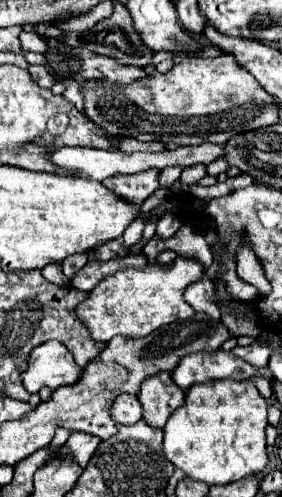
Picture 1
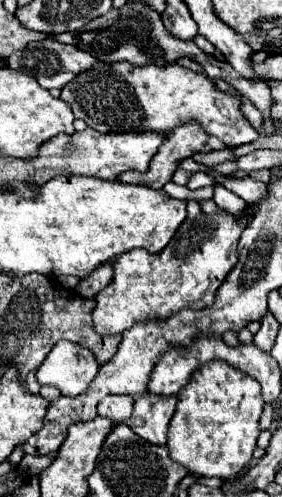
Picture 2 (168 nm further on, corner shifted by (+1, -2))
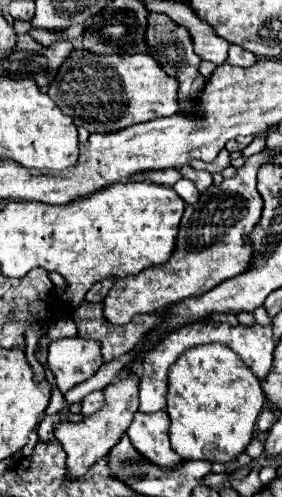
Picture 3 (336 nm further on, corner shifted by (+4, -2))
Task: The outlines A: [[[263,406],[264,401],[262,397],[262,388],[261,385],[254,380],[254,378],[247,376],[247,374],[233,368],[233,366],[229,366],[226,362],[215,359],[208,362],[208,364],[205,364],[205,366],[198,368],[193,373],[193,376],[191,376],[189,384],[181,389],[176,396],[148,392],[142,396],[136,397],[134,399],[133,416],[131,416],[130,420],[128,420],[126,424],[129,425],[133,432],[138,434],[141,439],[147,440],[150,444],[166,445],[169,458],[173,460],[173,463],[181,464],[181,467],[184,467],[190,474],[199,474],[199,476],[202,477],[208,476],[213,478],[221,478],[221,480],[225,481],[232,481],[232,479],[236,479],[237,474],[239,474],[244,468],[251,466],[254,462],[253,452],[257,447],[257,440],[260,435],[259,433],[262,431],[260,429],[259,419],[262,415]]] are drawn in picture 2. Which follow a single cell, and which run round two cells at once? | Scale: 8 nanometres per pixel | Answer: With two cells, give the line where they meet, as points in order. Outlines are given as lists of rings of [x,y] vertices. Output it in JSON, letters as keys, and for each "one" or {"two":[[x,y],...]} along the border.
{"A":{"two":[[176,396],[174,411],[167,425],[166,444]]}}

